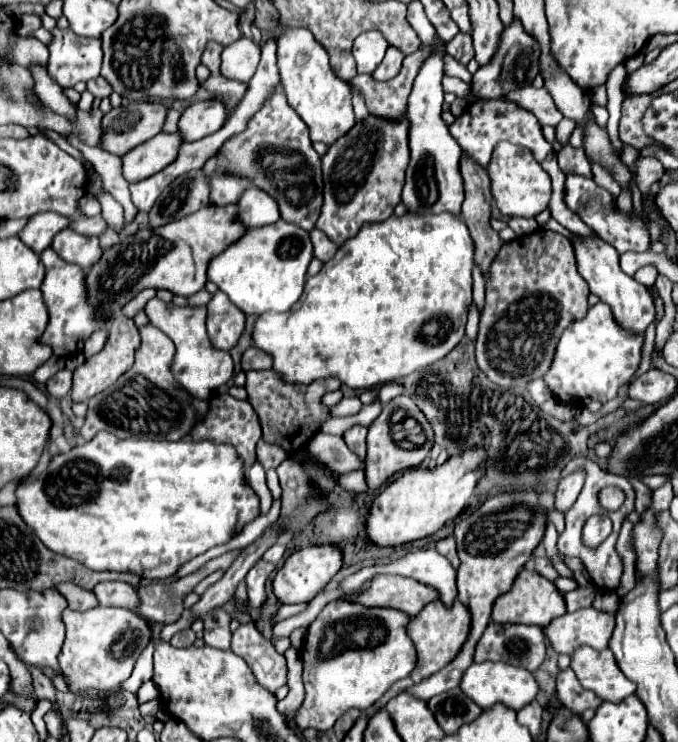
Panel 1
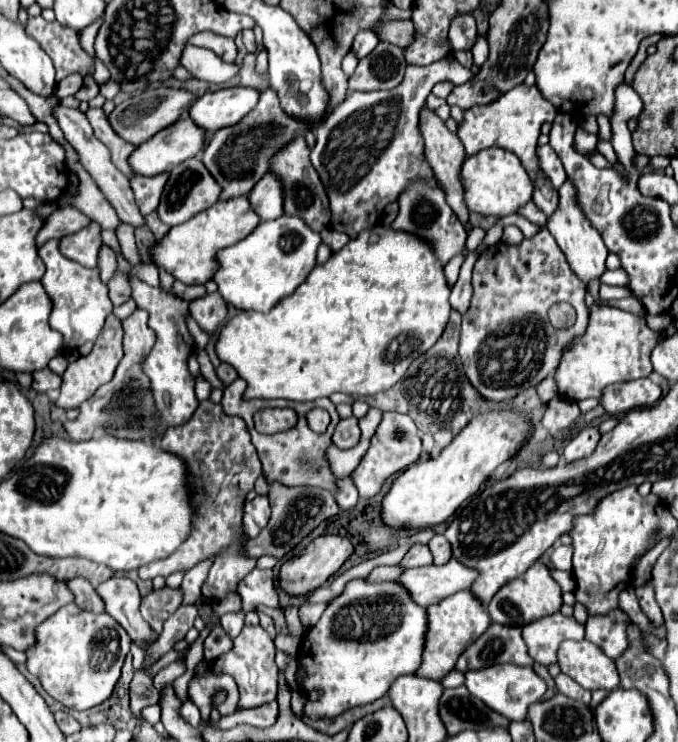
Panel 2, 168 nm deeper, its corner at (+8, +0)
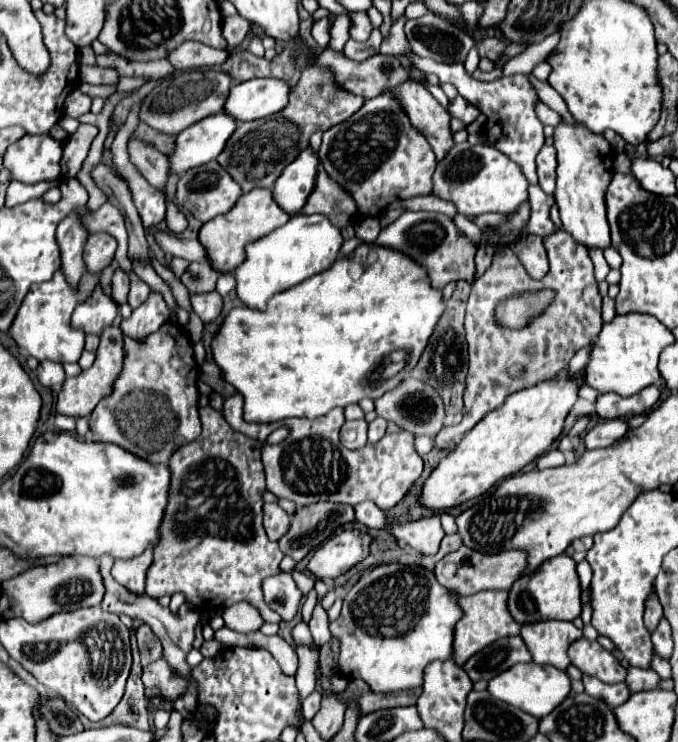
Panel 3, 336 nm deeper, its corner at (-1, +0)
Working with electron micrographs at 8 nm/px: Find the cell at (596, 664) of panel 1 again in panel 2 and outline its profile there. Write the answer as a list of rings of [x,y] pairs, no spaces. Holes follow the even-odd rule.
[[[566,640],[558,650],[558,666],[582,688],[612,692],[620,686],[614,660],[588,640]]]

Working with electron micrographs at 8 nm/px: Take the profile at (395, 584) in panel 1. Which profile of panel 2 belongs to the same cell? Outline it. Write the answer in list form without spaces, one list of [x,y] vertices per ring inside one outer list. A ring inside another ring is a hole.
[[[454,558],[446,566],[410,568],[400,574],[398,584],[410,594],[418,606],[436,604],[460,590],[468,590],[474,582],[474,570],[462,566]]]

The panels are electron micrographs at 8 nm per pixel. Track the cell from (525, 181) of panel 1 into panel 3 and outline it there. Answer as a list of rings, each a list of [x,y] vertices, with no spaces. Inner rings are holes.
[[[455,144],[447,156],[437,162],[437,170],[433,174],[433,192],[441,200],[455,204],[457,212],[463,216],[479,216],[485,212],[509,214],[519,208],[521,202],[527,200],[527,178],[515,162],[511,162],[503,152],[495,150],[487,144]]]

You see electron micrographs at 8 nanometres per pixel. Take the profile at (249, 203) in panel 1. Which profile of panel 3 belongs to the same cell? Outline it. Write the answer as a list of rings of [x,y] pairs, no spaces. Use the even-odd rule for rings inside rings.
[[[309,146],[299,154],[299,158],[295,158],[295,162],[291,162],[283,170],[283,174],[277,178],[273,186],[275,200],[279,200],[279,206],[283,206],[283,210],[287,210],[289,214],[301,212],[303,204],[315,188],[317,168],[319,158]]]

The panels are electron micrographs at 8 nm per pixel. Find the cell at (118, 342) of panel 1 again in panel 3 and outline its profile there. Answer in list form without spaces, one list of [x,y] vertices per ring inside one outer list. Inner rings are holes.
[[[109,326],[101,332],[101,342],[99,342],[99,350],[97,350],[97,358],[93,362],[93,366],[89,370],[83,370],[79,376],[75,378],[67,378],[63,382],[61,392],[57,394],[57,412],[65,414],[65,416],[89,416],[93,412],[93,408],[97,406],[99,398],[103,398],[103,394],[107,394],[107,390],[111,390],[111,382],[119,376],[119,370],[123,368],[123,332],[121,328]]]

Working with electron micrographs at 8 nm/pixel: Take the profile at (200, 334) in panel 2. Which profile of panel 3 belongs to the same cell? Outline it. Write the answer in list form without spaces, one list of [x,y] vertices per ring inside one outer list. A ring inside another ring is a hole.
[[[117,270],[113,276],[113,300],[117,304],[125,304],[127,292],[129,292],[129,276],[123,270]]]

